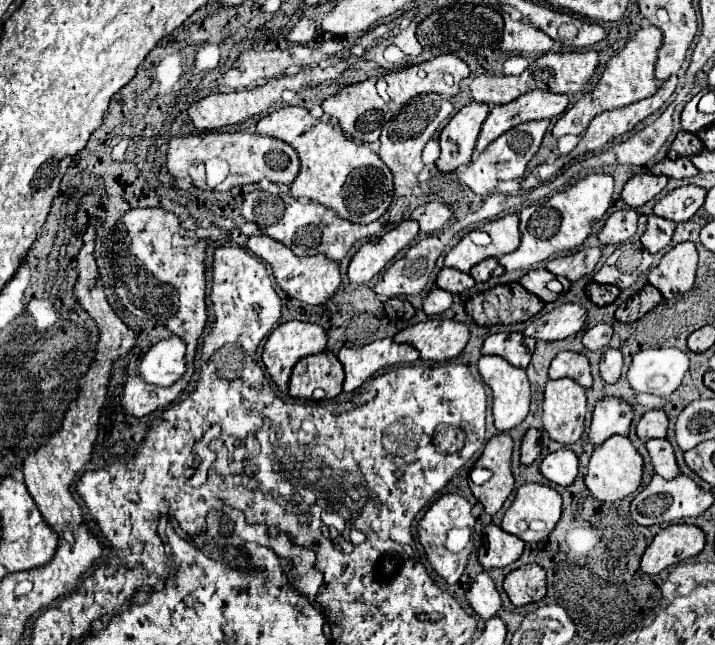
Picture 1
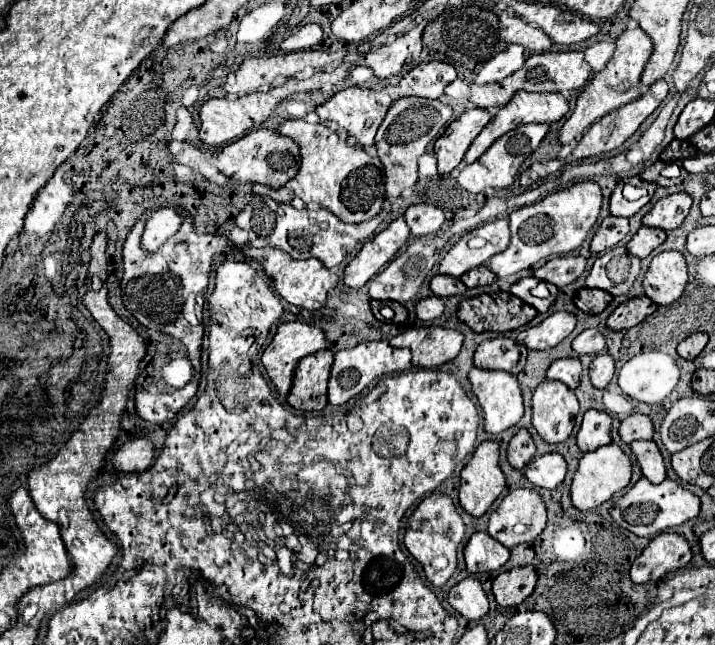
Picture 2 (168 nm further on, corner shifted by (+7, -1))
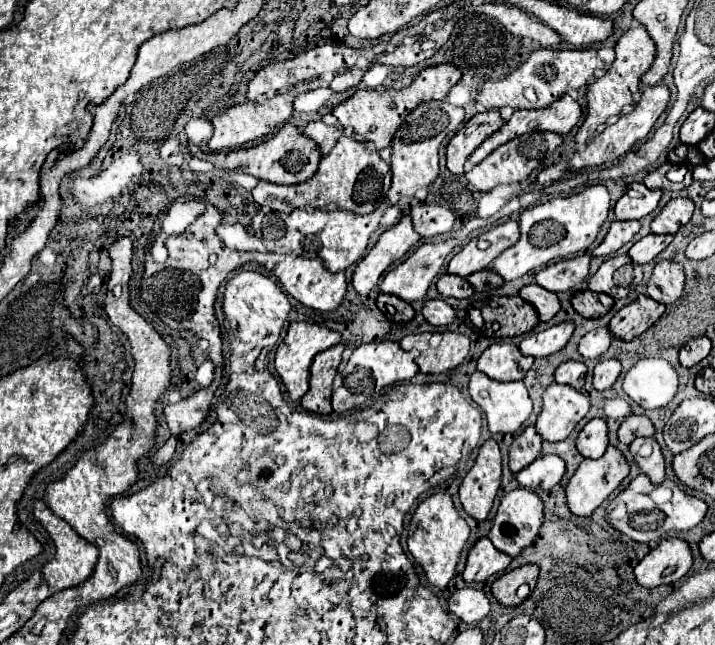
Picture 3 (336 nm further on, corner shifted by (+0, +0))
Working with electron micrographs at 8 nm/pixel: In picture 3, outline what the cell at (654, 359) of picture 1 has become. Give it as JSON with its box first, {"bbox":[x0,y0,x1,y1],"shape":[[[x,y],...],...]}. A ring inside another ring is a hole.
{"bbox":[624,358,678,408],"shape":[[[642,358],[626,372],[624,392],[642,408],[662,408],[678,392],[678,374],[664,358]]]}

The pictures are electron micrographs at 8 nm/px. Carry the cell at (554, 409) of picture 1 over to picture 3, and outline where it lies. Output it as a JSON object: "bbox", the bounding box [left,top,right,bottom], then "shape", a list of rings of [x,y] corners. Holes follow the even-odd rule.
{"bbox":[536,382,590,442],"shape":[[[556,382],[544,390],[542,400],[544,404],[536,420],[536,430],[544,440],[550,442],[568,438],[590,408],[588,398],[580,390]]]}

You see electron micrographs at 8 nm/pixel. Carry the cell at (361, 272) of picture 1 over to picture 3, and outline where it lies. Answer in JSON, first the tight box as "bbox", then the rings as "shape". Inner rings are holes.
{"bbox":[352,216,420,294],"shape":[[[402,216],[402,220],[386,230],[376,246],[358,262],[352,284],[358,294],[368,294],[392,264],[396,264],[400,258],[404,258],[420,240],[420,234],[412,226],[410,216]]]}

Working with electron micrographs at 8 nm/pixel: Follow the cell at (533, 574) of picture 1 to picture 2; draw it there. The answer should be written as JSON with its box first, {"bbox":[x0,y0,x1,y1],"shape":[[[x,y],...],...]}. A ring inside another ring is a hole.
{"bbox":[493,565,537,607],"shape":[[[531,565],[515,567],[511,571],[499,573],[493,579],[493,595],[501,607],[513,607],[525,601],[535,589],[537,573]]]}

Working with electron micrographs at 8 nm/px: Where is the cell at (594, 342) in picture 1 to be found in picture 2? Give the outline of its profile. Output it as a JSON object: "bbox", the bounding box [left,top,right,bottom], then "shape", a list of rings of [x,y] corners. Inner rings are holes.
{"bbox":[573,329,605,355],"shape":[[[587,329],[573,341],[573,351],[577,355],[599,355],[605,349],[605,339],[597,329]]]}

